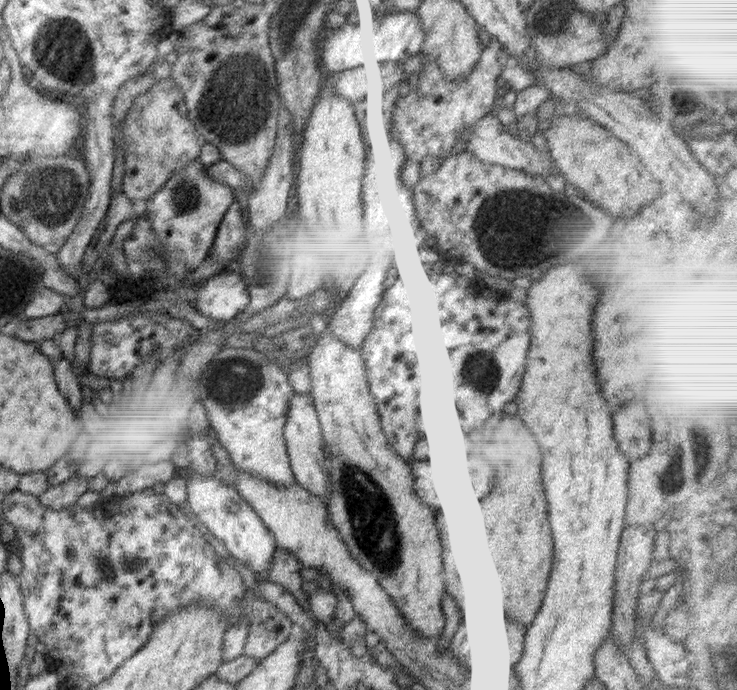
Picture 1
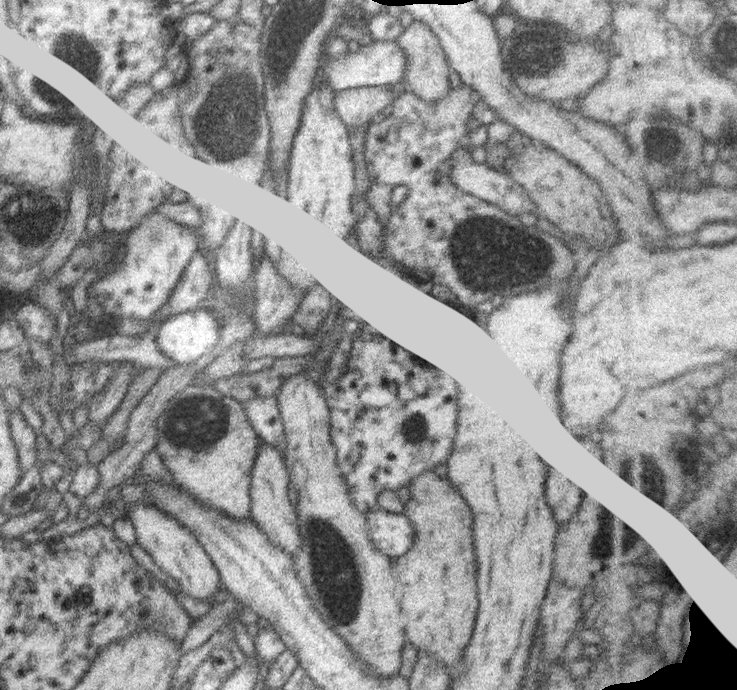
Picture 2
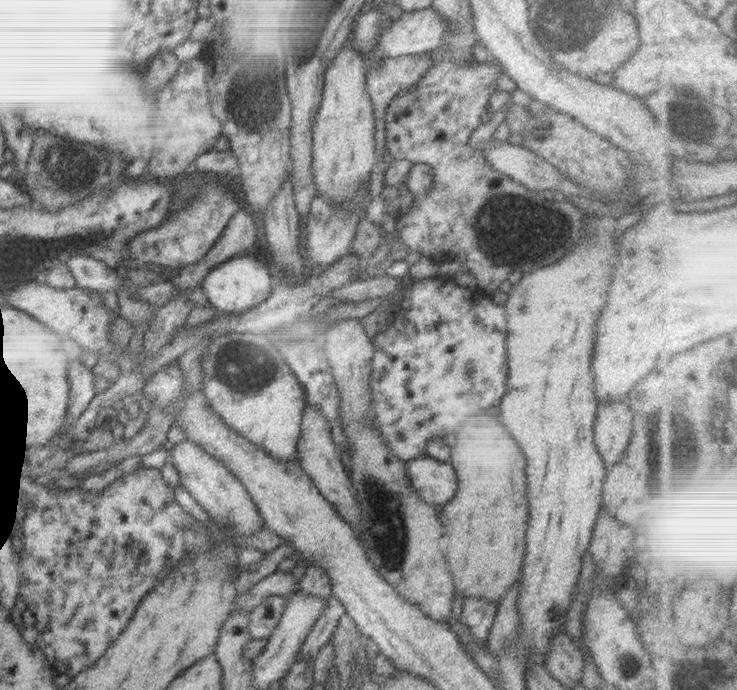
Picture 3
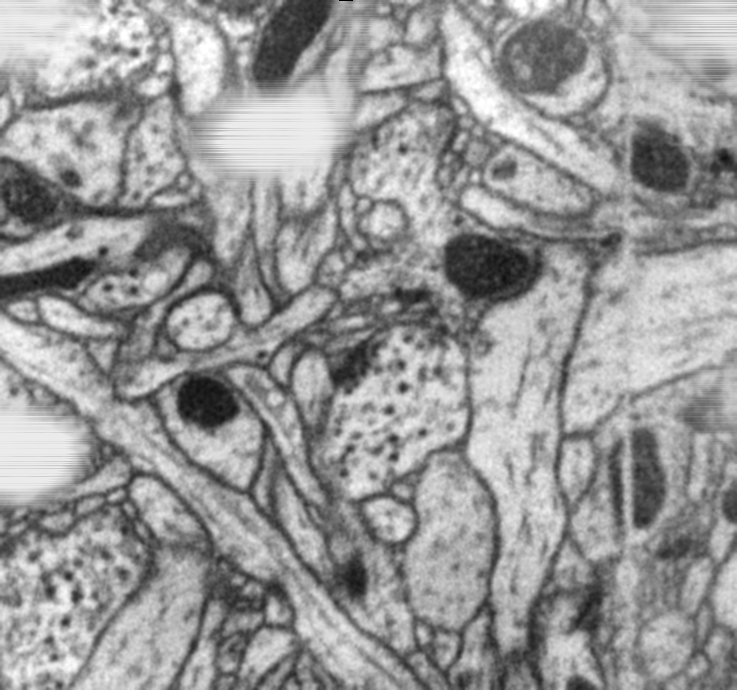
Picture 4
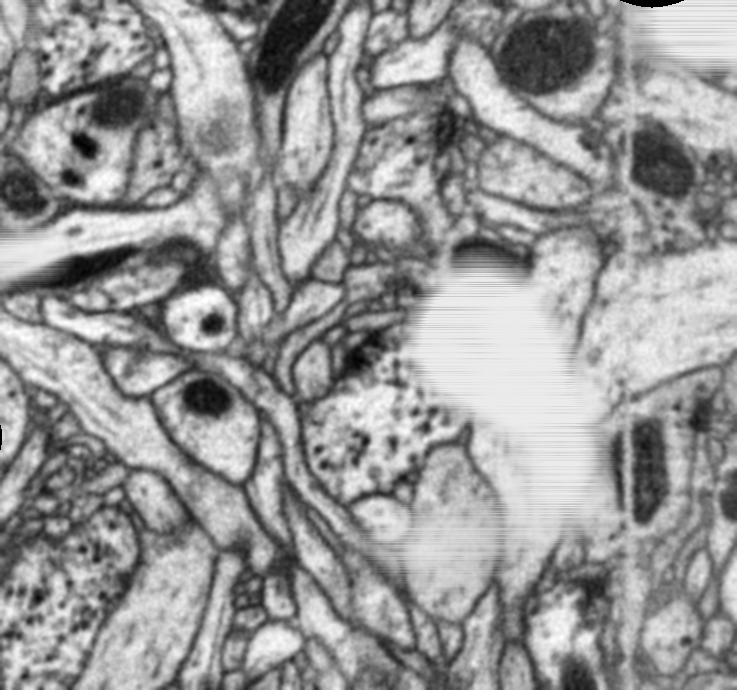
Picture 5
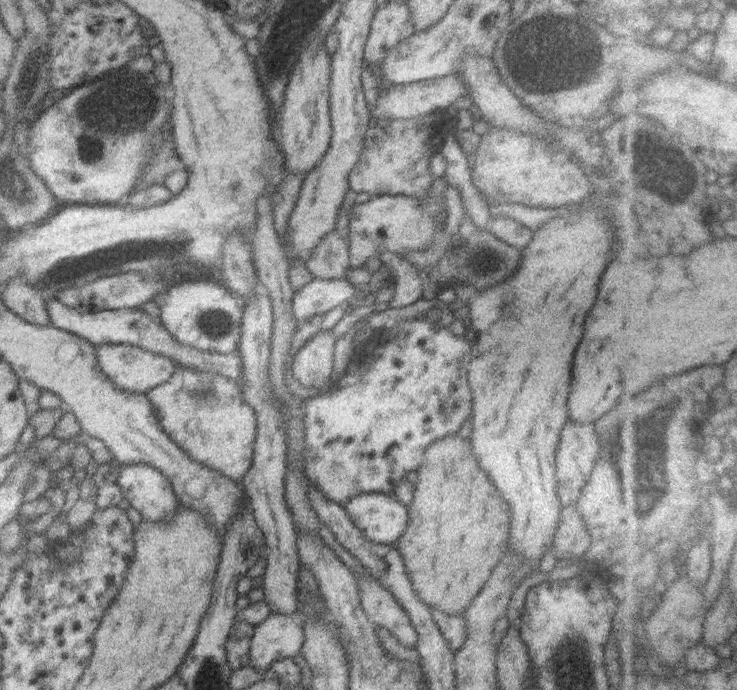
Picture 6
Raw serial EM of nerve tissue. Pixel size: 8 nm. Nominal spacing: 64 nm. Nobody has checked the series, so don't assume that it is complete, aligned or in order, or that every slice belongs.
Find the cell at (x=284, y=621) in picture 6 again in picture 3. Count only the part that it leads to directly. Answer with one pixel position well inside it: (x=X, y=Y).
(x=301, y=613)

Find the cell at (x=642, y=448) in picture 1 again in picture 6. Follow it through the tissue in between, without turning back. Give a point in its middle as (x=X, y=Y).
(x=579, y=450)

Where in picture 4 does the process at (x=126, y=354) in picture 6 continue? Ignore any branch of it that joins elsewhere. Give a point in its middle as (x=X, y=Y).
(x=138, y=380)

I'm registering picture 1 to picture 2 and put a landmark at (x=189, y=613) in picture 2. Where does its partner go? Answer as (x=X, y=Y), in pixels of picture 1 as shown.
(x=241, y=571)

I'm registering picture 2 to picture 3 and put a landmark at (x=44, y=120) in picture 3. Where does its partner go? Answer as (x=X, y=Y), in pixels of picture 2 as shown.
(x=1, y=167)

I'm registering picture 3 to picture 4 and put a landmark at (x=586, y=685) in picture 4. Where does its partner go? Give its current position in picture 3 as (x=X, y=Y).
(x=624, y=645)

